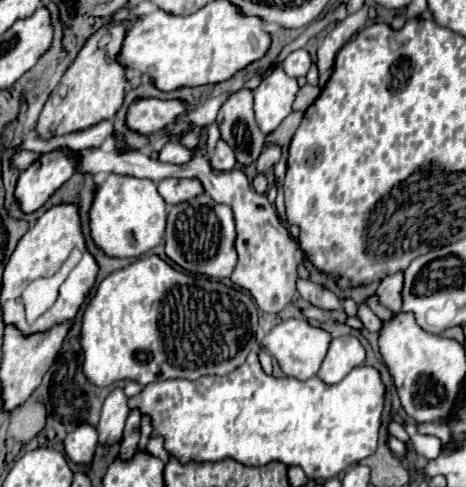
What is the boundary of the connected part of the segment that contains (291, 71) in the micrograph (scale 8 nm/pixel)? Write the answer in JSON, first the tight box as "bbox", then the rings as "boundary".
{"bbox":[282,50,312,78],"boundary":[[[294,50],[284,62],[282,62],[282,68],[288,76],[292,78],[300,78],[300,76],[306,76],[308,68],[312,64],[312,58],[306,50]]]}

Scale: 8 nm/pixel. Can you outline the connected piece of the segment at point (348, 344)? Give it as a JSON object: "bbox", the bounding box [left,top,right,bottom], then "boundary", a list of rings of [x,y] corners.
{"bbox":[318,336,366,384],"boundary":[[[356,336],[334,338],[330,350],[320,366],[318,378],[326,384],[340,382],[352,368],[360,366],[366,360],[366,350]]]}

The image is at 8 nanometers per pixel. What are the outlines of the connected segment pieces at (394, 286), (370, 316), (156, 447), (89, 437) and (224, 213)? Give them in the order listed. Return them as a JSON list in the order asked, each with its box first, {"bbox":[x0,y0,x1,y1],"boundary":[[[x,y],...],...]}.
[{"bbox":[378,272,404,312],"boundary":[[[402,272],[386,276],[382,280],[382,284],[378,286],[380,302],[392,312],[400,312],[402,310],[402,286],[404,286],[404,274]]]},{"bbox":[358,302,382,332],"boundary":[[[362,302],[362,304],[358,304],[358,320],[368,328],[368,330],[372,330],[372,332],[378,332],[380,330],[380,324],[382,324],[382,320]]]},{"bbox":[146,436,168,460],"boundary":[[[152,436],[150,440],[148,440],[148,446],[146,446],[146,450],[152,454],[152,456],[156,456],[156,458],[160,458],[160,460],[168,460],[168,452],[166,452],[166,448],[164,448],[164,438],[162,436]]]},{"bbox":[64,424,98,464],"boundary":[[[80,424],[74,432],[64,438],[64,450],[68,458],[76,464],[92,460],[92,454],[98,444],[98,432],[92,424]]]},{"bbox":[166,194,236,278],"boundary":[[[198,194],[192,200],[168,208],[166,224],[166,256],[188,272],[204,274],[208,278],[228,278],[236,266],[234,250],[236,230],[232,208],[216,204],[208,194]]]}]

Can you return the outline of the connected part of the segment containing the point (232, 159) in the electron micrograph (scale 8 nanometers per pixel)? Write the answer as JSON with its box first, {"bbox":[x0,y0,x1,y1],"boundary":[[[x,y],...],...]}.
{"bbox":[210,140,236,172],"boundary":[[[218,140],[214,156],[210,158],[210,164],[212,164],[212,168],[222,170],[222,172],[232,170],[232,168],[236,168],[236,154],[224,140]]]}

